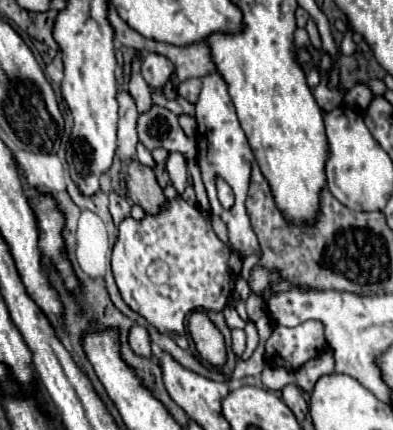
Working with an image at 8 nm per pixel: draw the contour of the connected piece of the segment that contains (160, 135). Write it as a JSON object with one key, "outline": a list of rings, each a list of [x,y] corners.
{"outline":[[[153,104],[149,112],[139,114],[137,132],[139,142],[151,152],[165,148],[167,152],[183,152],[185,158],[195,158],[195,140],[185,136],[173,112],[157,104]]]}

